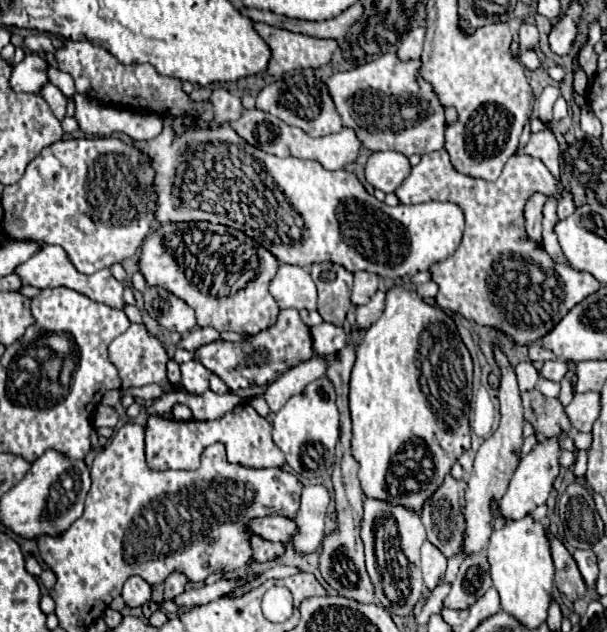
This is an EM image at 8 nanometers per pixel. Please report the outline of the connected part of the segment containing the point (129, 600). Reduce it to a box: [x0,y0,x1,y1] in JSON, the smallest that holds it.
[122,577,150,607]

